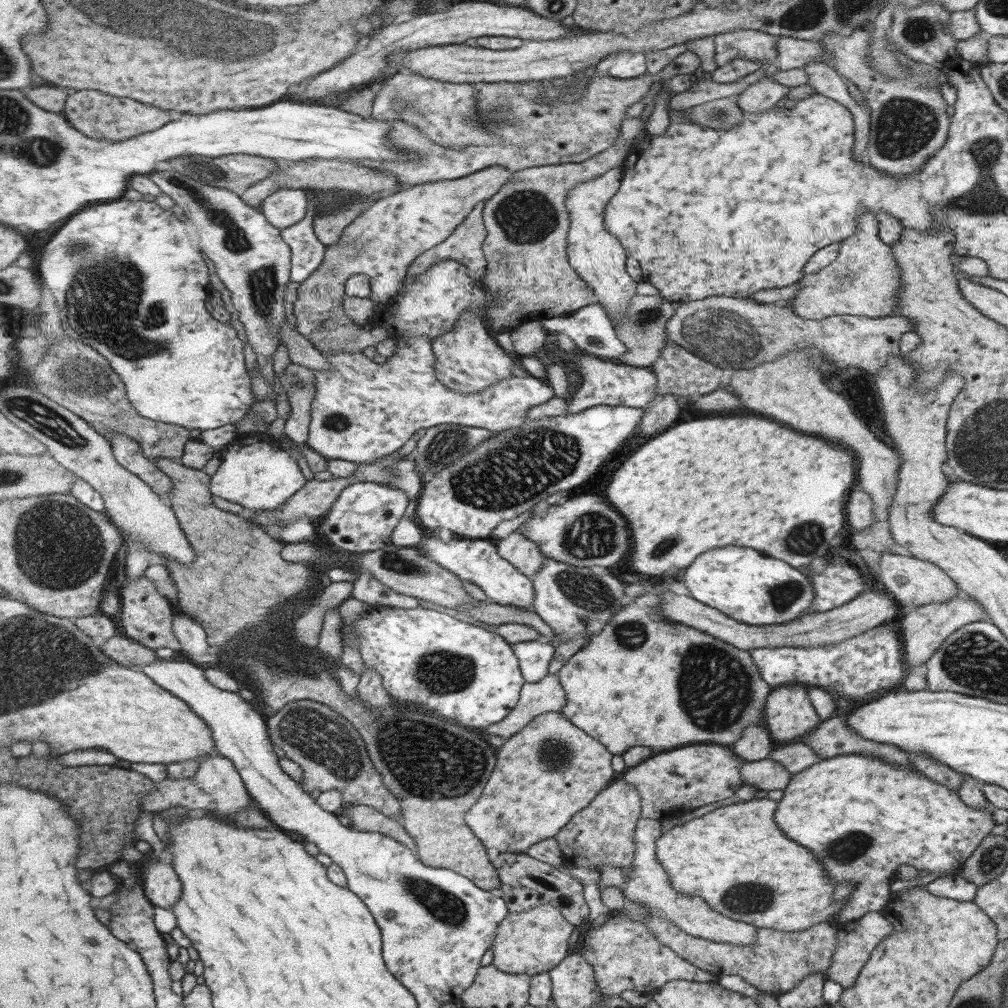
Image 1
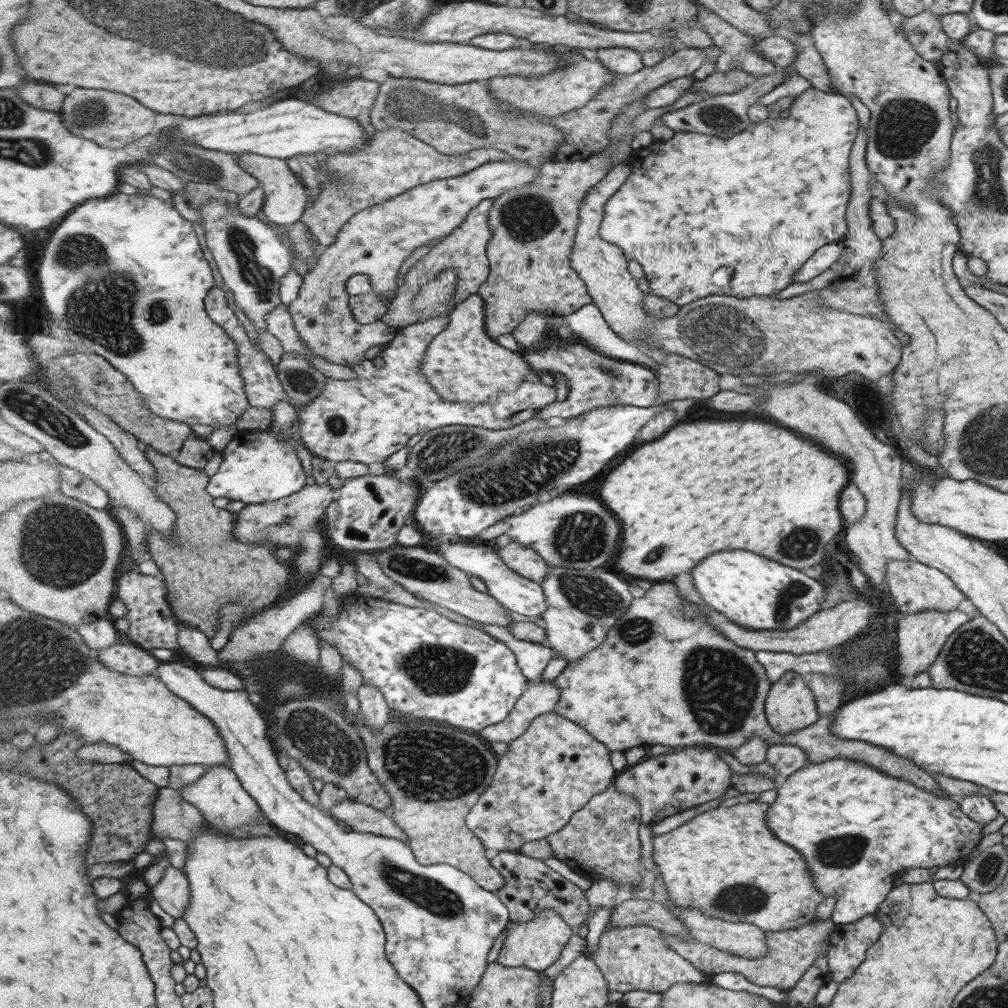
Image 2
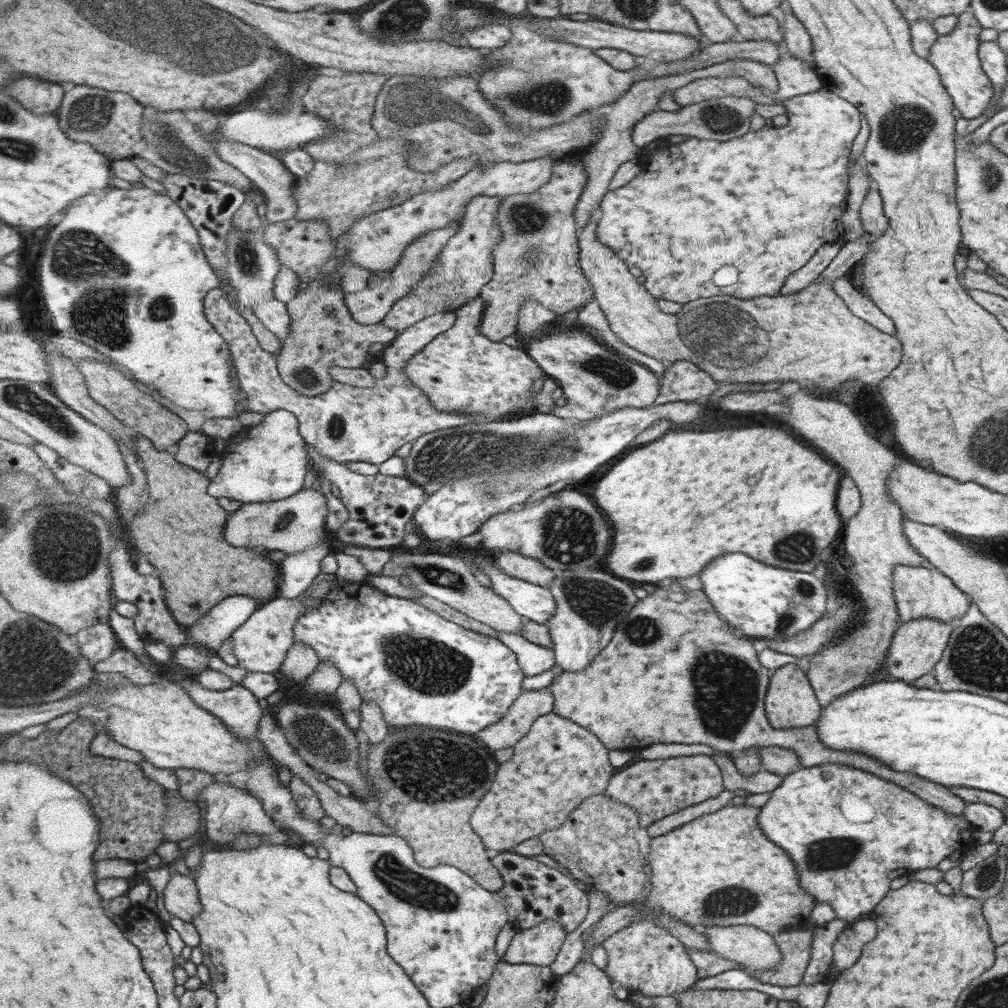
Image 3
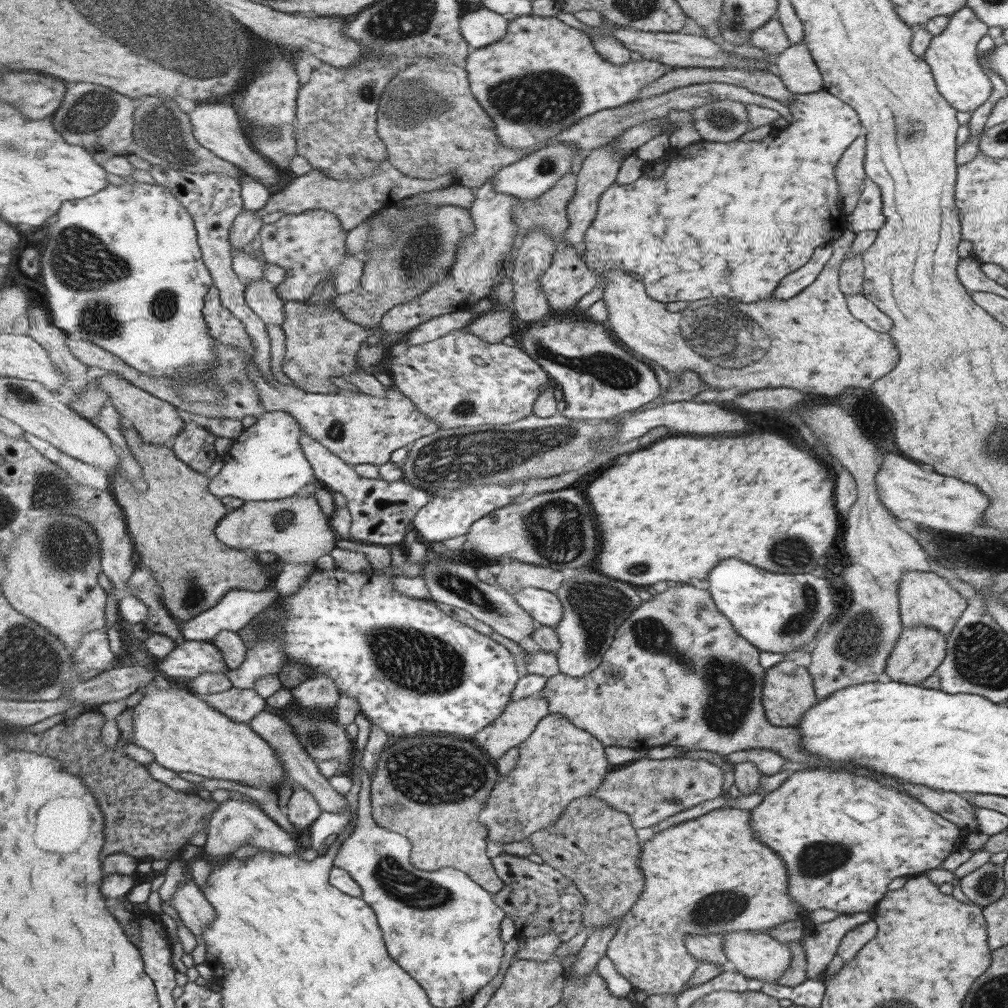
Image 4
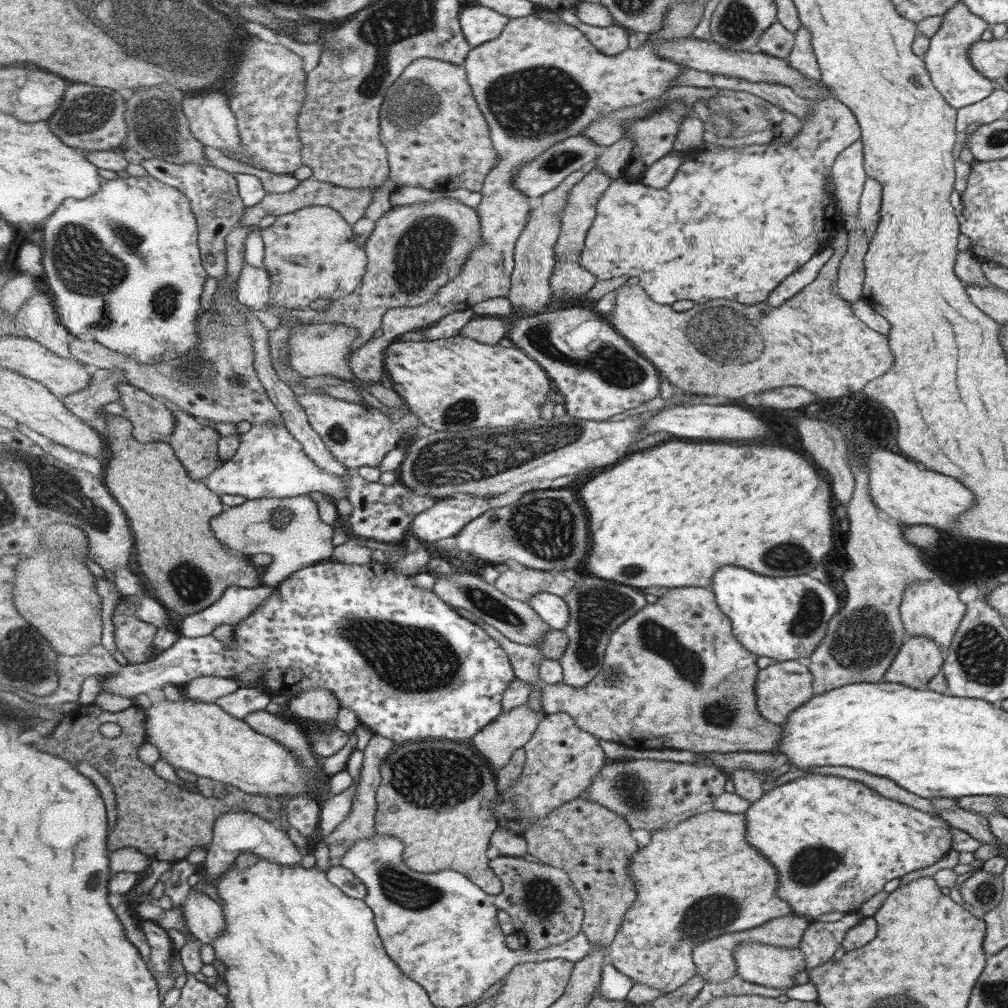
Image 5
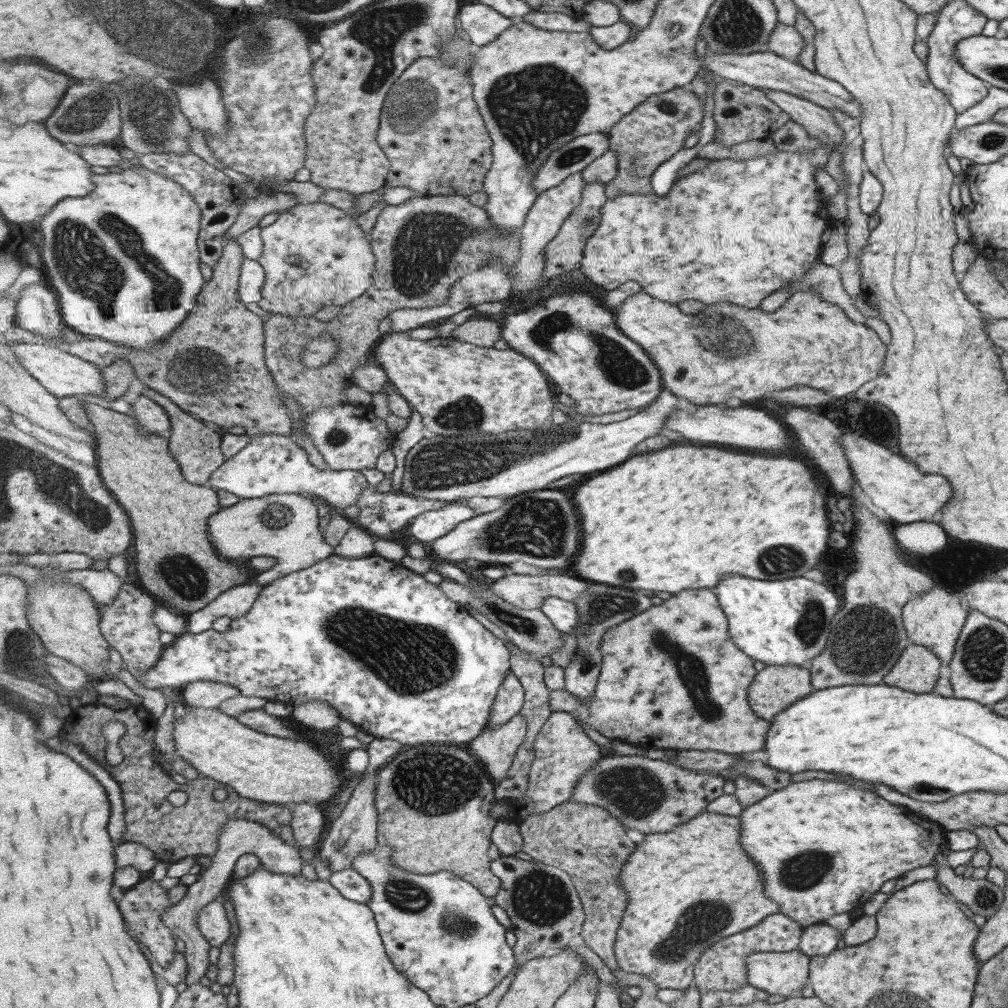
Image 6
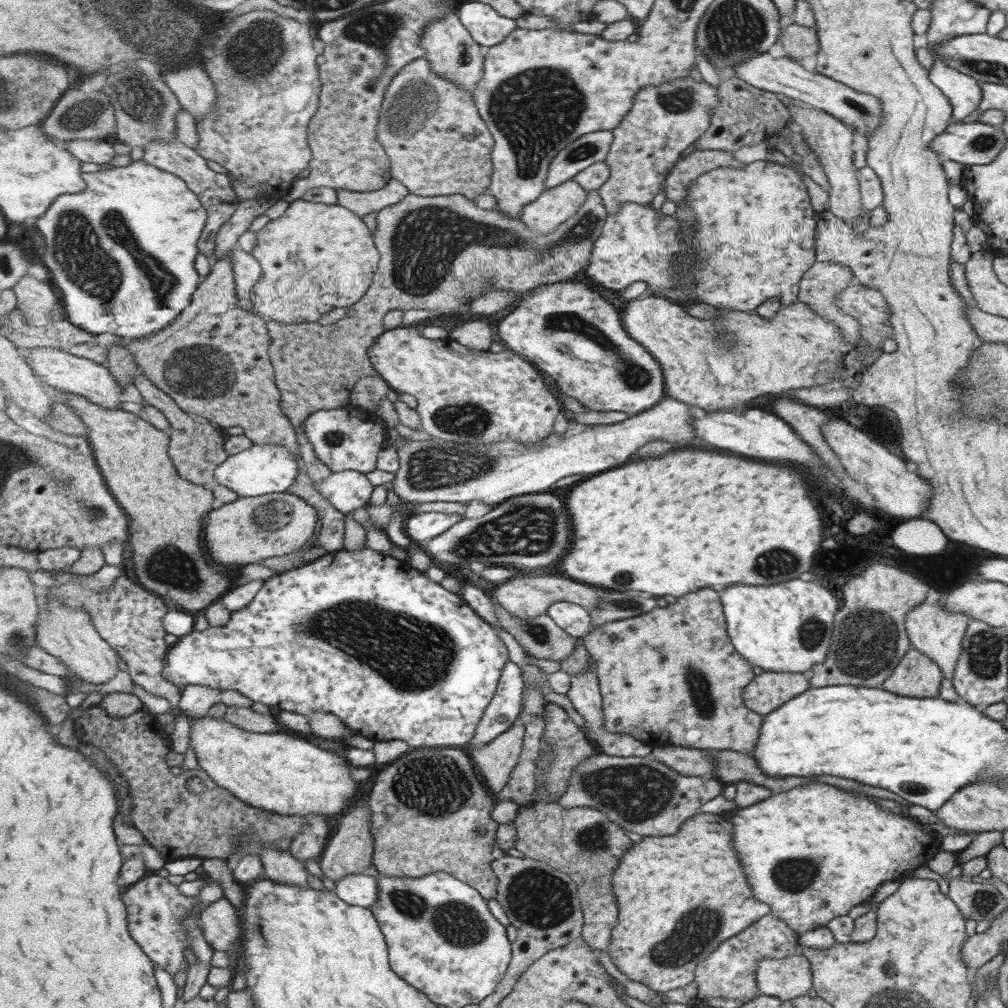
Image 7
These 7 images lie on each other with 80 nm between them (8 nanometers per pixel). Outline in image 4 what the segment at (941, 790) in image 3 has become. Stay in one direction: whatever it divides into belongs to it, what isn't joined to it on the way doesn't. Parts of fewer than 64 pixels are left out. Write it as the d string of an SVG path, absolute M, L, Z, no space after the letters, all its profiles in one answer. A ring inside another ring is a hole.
M903 784L903 788L911 792L915 800L924 804L926 808L941 818L956 824L961 829L970 832L979 831L978 822L974 817L975 808L963 798L959 798L956 793L931 790L926 786L909 786L909 784Z

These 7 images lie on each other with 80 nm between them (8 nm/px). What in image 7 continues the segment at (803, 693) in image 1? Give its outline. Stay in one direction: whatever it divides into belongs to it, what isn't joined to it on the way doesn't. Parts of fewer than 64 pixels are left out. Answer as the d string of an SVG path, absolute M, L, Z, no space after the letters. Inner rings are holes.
M757 671L755 680L751 680L751 688L747 688L747 708L755 708L762 718L765 718L771 711L781 707L794 696L801 695L802 692L811 686L807 678L801 672L765 672Z

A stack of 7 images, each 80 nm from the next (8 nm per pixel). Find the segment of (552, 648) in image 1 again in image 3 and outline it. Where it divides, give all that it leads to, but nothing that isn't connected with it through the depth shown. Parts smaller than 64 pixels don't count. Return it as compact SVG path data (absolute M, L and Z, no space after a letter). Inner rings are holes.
M497 630L495 636L518 654L519 664L527 677L543 674L556 667L556 652L553 649L531 642L520 633Z

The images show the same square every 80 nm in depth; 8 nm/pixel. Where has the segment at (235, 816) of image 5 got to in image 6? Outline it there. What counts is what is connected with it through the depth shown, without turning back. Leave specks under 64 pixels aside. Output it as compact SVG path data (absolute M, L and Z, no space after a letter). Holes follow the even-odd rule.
M237 818L230 820L222 830L220 836L220 847L218 854L212 857L213 864L207 868L203 874L199 875L195 881L187 889L186 896L175 904L172 908L168 908L161 920L165 921L167 928L171 928L174 934L182 939L186 945L185 958L187 959L189 968L186 985L193 986L199 983L210 970L211 960L209 960L209 952L211 952L211 944L199 926L199 915L202 910L210 903L214 902L219 896L225 896L228 884L232 882L234 868L239 859L247 853L256 854L263 865L266 865L271 872L280 872L281 874L301 874L303 868L303 858L299 855L299 848L294 842L284 842L279 838L279 831L271 830L258 822L247 820L246 818Z

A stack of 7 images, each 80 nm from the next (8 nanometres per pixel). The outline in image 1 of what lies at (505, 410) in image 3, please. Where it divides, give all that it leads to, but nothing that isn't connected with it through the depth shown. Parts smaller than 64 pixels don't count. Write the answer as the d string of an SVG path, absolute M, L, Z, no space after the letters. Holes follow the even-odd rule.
M467 311L453 331L433 340L432 347L437 356L438 379L457 392L483 392L515 374L515 360L499 346L489 327L473 311Z

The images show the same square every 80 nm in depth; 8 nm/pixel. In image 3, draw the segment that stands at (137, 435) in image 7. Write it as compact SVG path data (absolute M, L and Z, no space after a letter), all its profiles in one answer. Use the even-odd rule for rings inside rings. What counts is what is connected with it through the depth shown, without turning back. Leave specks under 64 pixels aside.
M143 433L137 434L138 437L134 439L135 449L139 462L148 475L149 500L144 504L145 512L134 516L128 528L134 539L133 546L155 568L156 575L163 582L166 603L176 620L185 628L193 626L206 612L228 596L249 595L259 599L262 604L277 598L278 586L283 576L280 563L251 551L251 548L236 547L226 540L225 528L229 512L208 491L212 477L177 462L174 451L161 452Z

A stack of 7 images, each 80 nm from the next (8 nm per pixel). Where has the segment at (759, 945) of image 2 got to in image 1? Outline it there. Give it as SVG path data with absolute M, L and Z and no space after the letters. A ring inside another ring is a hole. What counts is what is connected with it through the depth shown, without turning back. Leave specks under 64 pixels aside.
M642 817L635 830L636 851L634 864L627 868L627 886L625 895L651 908L661 910L667 920L677 925L685 933L705 940L715 940L715 943L729 943L731 945L751 945L755 940L755 927L731 920L715 910L703 898L689 898L685 892L679 892L670 880L670 873L658 859L658 840L665 834L661 828L661 820Z

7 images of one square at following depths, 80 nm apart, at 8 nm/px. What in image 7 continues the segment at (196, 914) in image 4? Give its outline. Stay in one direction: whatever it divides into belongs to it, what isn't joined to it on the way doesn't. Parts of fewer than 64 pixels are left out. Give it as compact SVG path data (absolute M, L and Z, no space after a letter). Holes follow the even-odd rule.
M225 896L203 910L201 924L205 939L215 951L229 952L233 948L231 945L239 944L242 938L238 909Z

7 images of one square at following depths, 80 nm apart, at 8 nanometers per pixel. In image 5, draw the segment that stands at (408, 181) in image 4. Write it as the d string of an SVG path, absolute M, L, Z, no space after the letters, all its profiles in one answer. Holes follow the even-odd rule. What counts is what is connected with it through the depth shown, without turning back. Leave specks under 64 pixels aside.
M312 176L307 180L301 181L297 187L291 191L284 193L267 193L267 196L265 196L258 205L246 207L239 223L244 224L244 226L256 226L265 216L271 216L271 214L278 217L284 214L291 214L292 212L299 211L309 206L328 206L340 212L345 217L345 220L353 225L357 220L361 220L361 218L365 216L369 204L373 202L373 194L375 194L375 190L379 187L380 186L376 186L376 188L345 188L317 180Z

